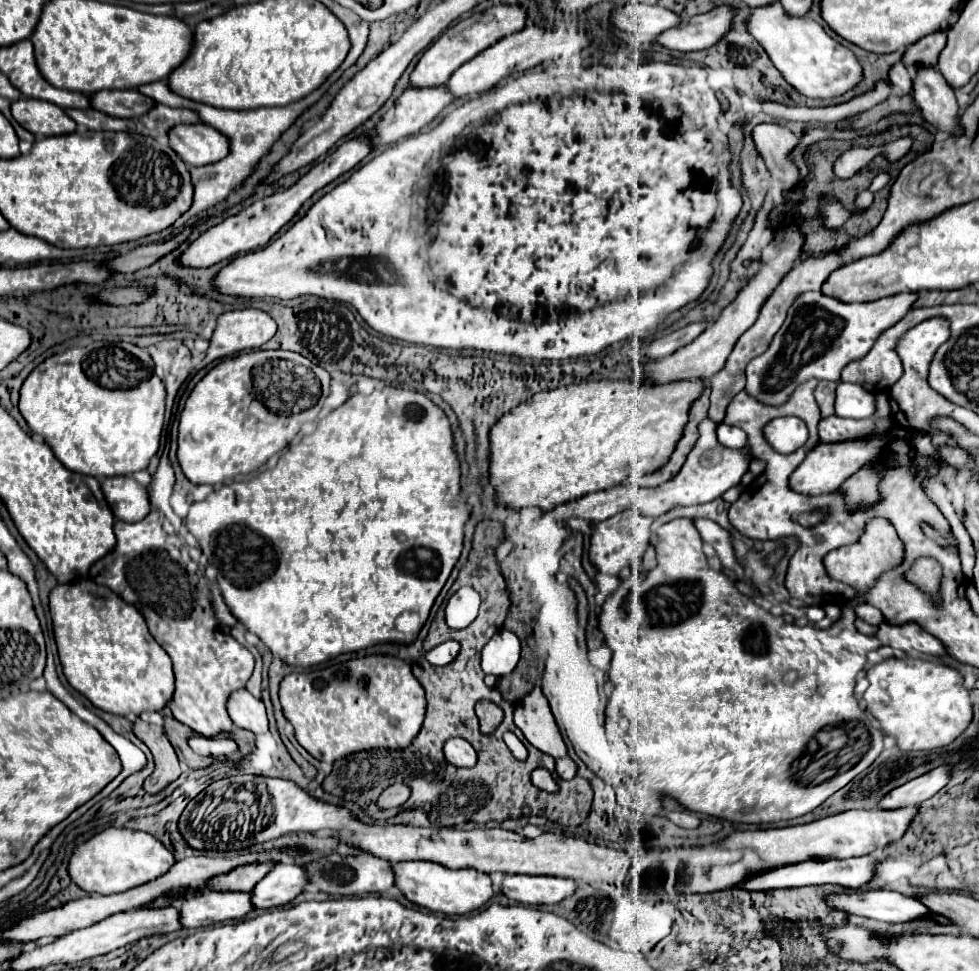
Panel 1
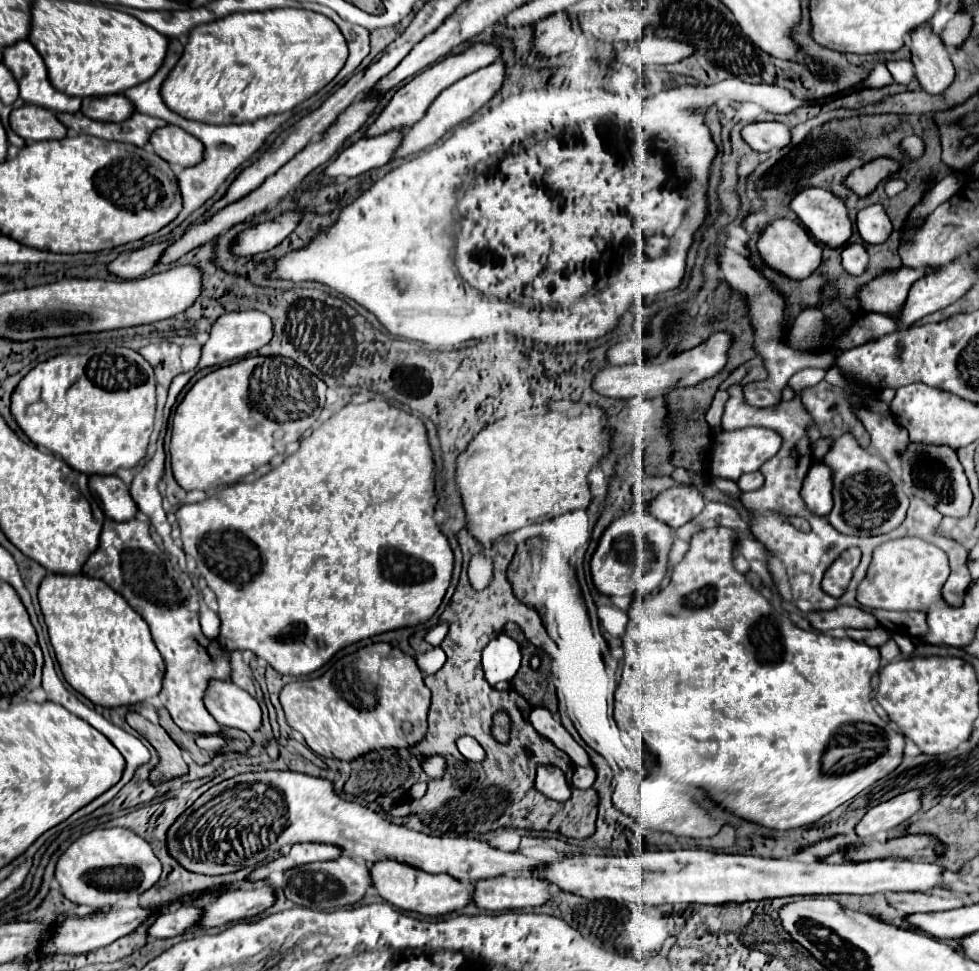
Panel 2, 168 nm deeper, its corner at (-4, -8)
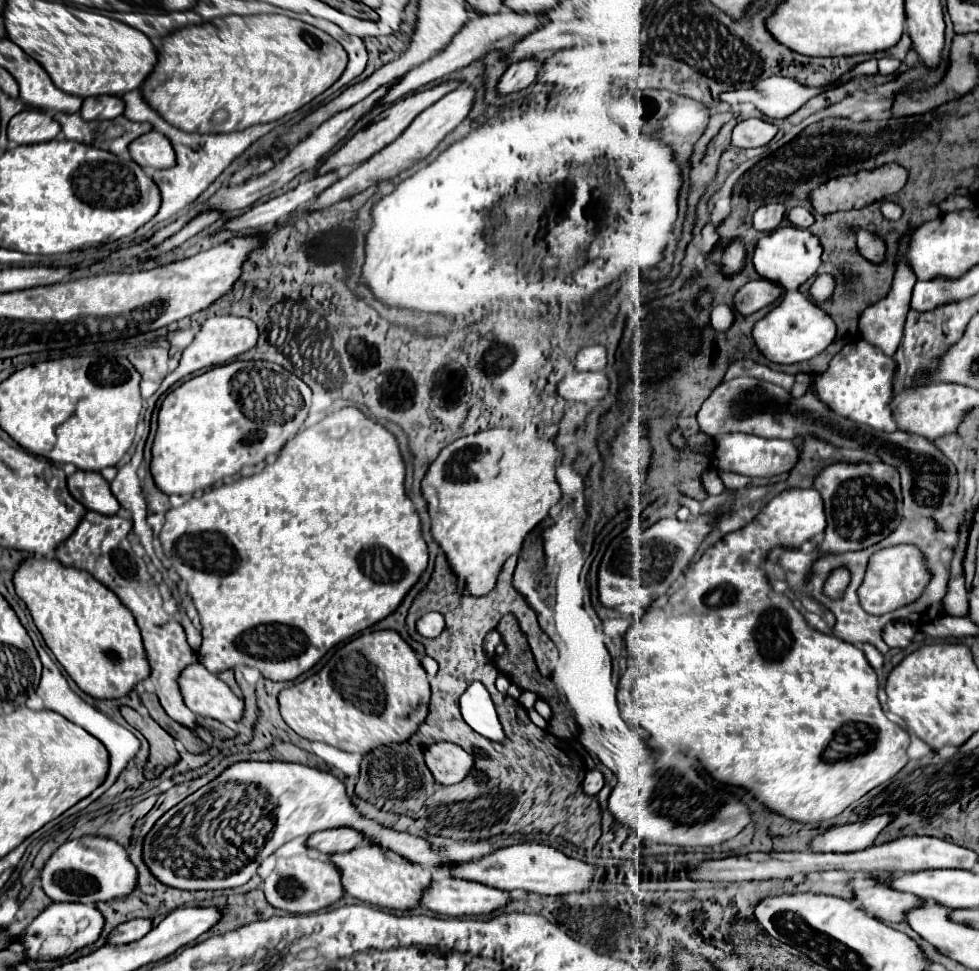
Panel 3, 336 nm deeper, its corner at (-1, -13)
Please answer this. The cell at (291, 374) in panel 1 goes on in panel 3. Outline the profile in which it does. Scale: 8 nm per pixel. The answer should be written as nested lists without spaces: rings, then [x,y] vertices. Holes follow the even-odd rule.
[[[230,362],[224,366],[216,366],[200,376],[194,376],[190,380],[186,380],[184,384],[180,384],[178,388],[174,388],[172,392],[166,394],[162,408],[158,412],[158,430],[154,436],[154,444],[152,444],[152,462],[150,462],[150,472],[154,478],[154,484],[164,492],[164,494],[192,494],[196,490],[204,490],[208,486],[212,486],[216,480],[222,480],[224,476],[234,476],[242,466],[254,466],[258,462],[262,462],[268,454],[278,454],[282,450],[282,446],[286,444],[286,440],[290,436],[294,436],[298,432],[298,428],[302,426],[304,418],[306,418],[306,402],[310,400],[312,390],[292,372],[284,370],[278,364],[270,364],[270,362]]]

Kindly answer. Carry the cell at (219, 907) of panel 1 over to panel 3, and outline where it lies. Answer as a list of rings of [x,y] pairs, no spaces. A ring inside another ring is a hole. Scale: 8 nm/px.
[[[134,918],[134,920],[128,920],[128,922],[122,922],[120,926],[116,926],[106,944],[130,944],[130,942],[136,942],[138,938],[146,936],[146,932],[150,930],[150,920],[144,920],[144,918]]]

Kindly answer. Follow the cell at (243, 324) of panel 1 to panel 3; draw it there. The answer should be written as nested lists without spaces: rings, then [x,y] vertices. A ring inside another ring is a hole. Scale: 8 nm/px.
[[[210,316],[210,318],[200,326],[200,330],[198,330],[198,334],[194,336],[192,344],[184,348],[178,368],[176,368],[174,372],[170,372],[170,374],[162,380],[162,384],[160,384],[160,388],[158,388],[158,392],[156,392],[154,396],[158,398],[158,396],[164,394],[174,382],[178,382],[178,380],[190,376],[190,374],[194,374],[194,372],[198,372],[198,370],[214,368],[214,366],[232,362],[238,354],[244,354],[246,350],[254,348],[256,342],[258,342],[258,328],[256,328],[256,324],[254,324],[252,320],[242,318],[242,316]]]

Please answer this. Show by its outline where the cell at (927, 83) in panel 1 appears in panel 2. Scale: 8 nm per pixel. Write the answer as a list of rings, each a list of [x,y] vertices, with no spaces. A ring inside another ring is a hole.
[[[929,23],[913,31],[913,35],[911,35],[911,55],[913,55],[911,63],[915,65],[915,77],[921,85],[921,89],[929,95],[943,95],[955,79],[955,69],[951,65],[949,51],[945,49],[939,35],[935,31],[931,31]]]

